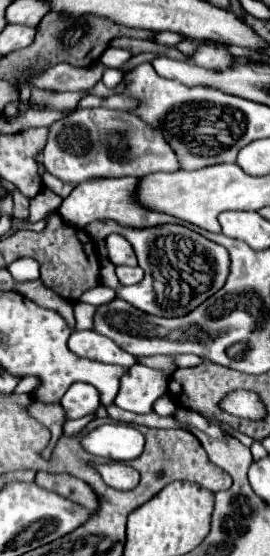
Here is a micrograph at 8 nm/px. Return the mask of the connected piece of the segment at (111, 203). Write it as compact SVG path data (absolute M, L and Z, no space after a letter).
M120 177L120 179L94 179L80 183L60 205L58 213L64 217L69 225L82 224L84 221L98 221L98 219L114 219L118 223L128 223L132 228L149 228L164 223L180 223L176 217L170 217L166 213L158 213L140 206L134 201L134 189L138 187L136 177Z

